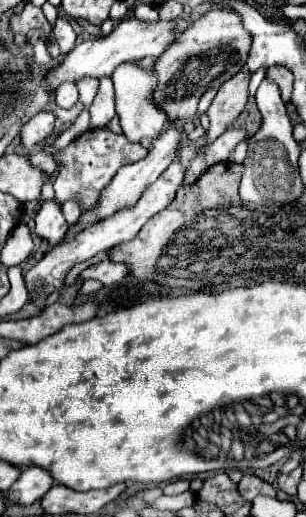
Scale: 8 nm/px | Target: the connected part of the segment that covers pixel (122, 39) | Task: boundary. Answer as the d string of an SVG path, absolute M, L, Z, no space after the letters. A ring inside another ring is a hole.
M127 16L123 18L109 36L99 36L99 38L89 38L81 44L77 44L67 56L65 60L47 74L47 84L45 88L51 92L55 90L61 82L69 80L69 82L77 82L83 76L93 76L93 78L103 78L103 76L111 76L111 72L123 64L123 62L137 62L145 56L161 56L163 50L169 48L169 44L175 42L177 36L177 22L175 20L163 20L159 18L157 22L145 22L139 20L137 16Z

